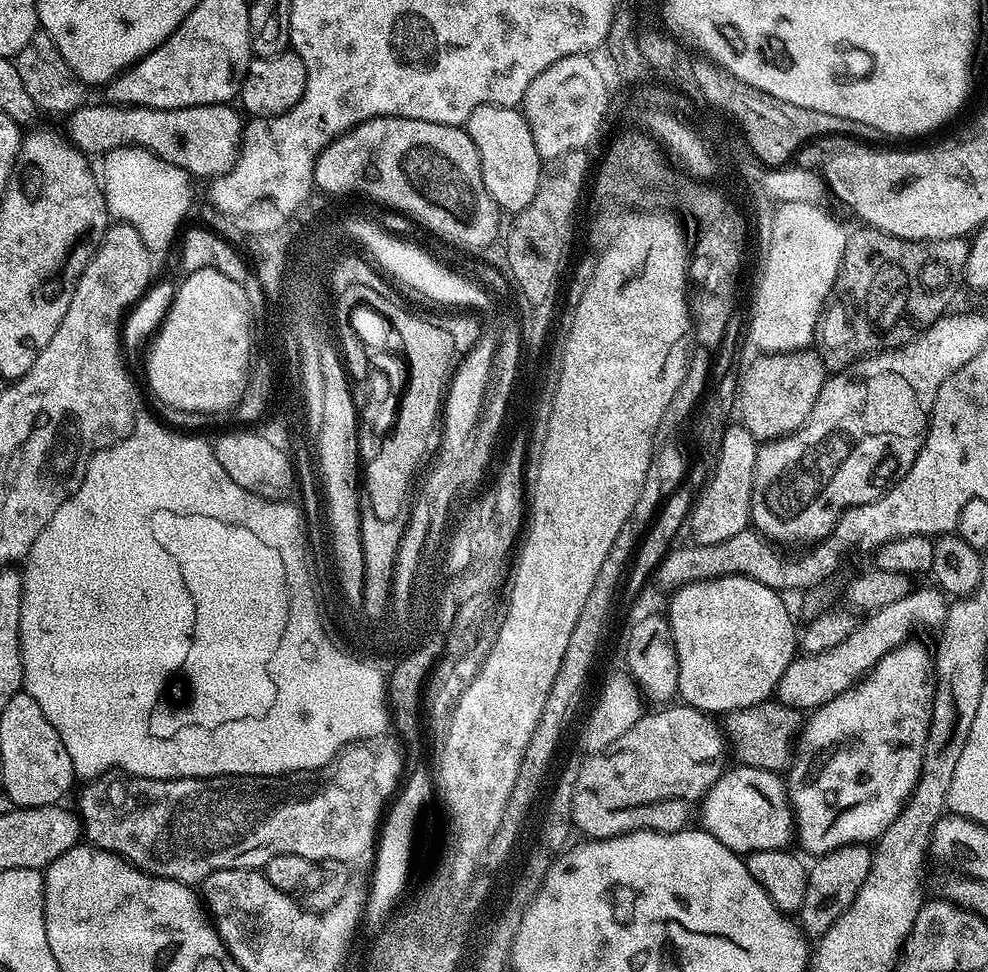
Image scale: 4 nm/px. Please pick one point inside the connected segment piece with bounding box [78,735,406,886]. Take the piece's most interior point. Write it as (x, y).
(184, 830)

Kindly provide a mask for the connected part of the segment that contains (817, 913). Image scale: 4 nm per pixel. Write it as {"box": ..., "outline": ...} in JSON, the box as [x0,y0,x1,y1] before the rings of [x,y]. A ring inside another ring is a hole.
{"box":[798,844,873,937],"outline":[[[848,844],[821,855],[809,867],[806,895],[798,913],[799,921],[809,937],[824,936],[857,897],[872,865],[873,851],[869,845]]]}

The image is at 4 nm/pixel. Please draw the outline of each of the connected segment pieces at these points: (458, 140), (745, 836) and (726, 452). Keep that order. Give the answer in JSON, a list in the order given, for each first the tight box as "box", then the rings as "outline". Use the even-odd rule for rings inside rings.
[{"box":[313,116,501,248],"outline":[[[379,116],[373,120],[362,122],[358,127],[344,132],[334,142],[330,142],[322,150],[322,154],[316,159],[313,179],[326,180],[327,191],[333,189],[357,189],[363,193],[372,193],[379,196],[387,204],[396,205],[398,208],[407,209],[408,212],[415,213],[415,223],[421,225],[428,232],[433,232],[440,240],[446,240],[458,248],[484,248],[496,236],[496,231],[500,228],[501,209],[497,208],[494,198],[486,190],[486,182],[482,182],[482,166],[478,158],[478,150],[470,138],[470,134],[463,127],[455,124],[439,124],[438,122],[422,122],[418,118],[402,118],[401,116]]]},{"box":[702,766,797,854],"outline":[[[747,766],[729,767],[724,775],[720,776],[715,787],[705,794],[702,801],[702,816],[704,812],[703,831],[709,832],[722,846],[737,854],[747,854],[758,850],[787,849],[794,838],[794,829],[797,827],[797,817],[794,815],[794,803],[788,797],[788,788],[784,785],[784,776],[779,772],[750,768]]]},{"box":[690,423,758,544],"outline":[[[743,423],[725,427],[720,455],[714,461],[710,479],[696,498],[690,517],[691,539],[697,544],[726,542],[743,528],[749,527],[752,518],[752,497],[756,478],[758,441]]]}]

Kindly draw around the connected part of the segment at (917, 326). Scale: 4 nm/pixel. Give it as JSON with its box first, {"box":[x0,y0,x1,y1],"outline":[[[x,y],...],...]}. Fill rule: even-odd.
{"box":[818,226,969,370],"outline":[[[856,226],[856,229],[851,229],[848,232],[846,250],[842,254],[842,262],[840,263],[840,269],[832,287],[832,293],[829,294],[828,302],[824,305],[823,312],[820,313],[820,323],[818,325],[818,344],[820,340],[820,345],[818,345],[818,348],[823,355],[825,369],[843,370],[849,364],[855,364],[857,360],[863,360],[866,356],[899,348],[901,344],[909,344],[917,334],[931,326],[939,316],[945,315],[949,311],[948,303],[956,296],[956,280],[958,284],[966,266],[968,246],[969,241],[963,236],[950,238],[949,240],[903,240],[897,236],[886,234],[877,228]]]}

